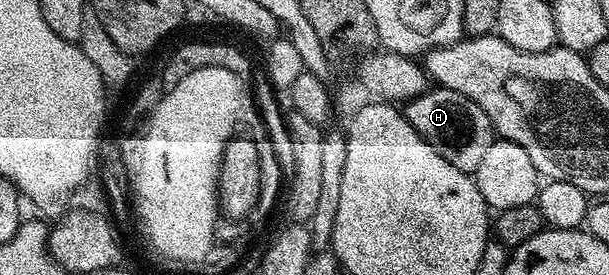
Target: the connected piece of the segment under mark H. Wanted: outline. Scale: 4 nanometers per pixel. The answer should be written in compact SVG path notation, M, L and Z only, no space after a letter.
M441 86L431 87L424 94L405 101L404 115L416 134L420 134L420 138L424 138L424 142L428 142L428 146L432 146L436 154L440 154L440 158L452 162L456 170L471 174L476 166L480 166L484 153L492 147L496 139L488 114L484 114L484 110L480 110L480 106L472 102L472 98Z

